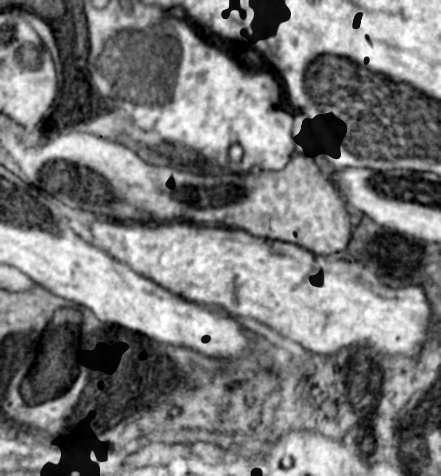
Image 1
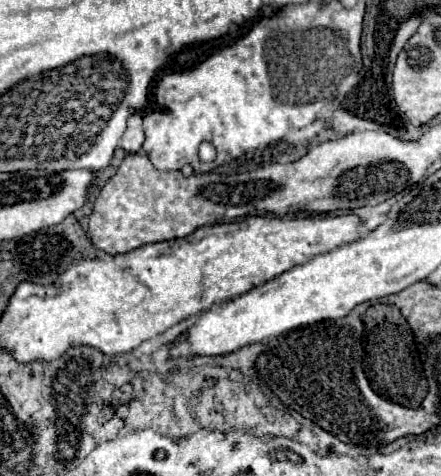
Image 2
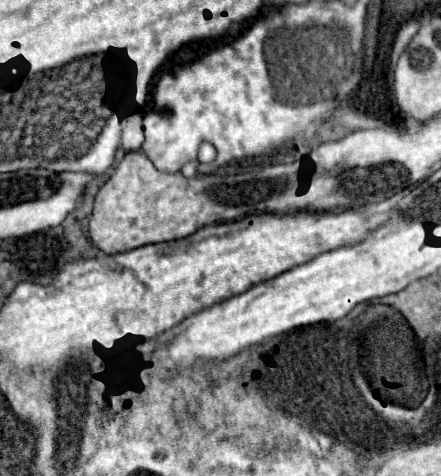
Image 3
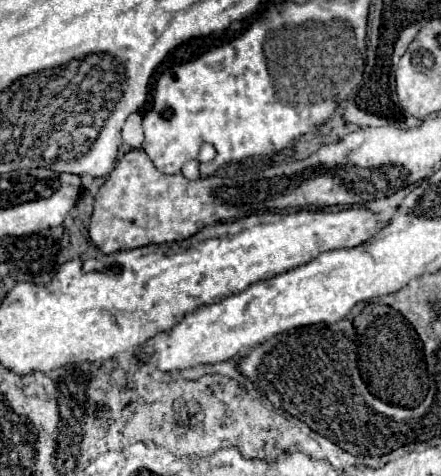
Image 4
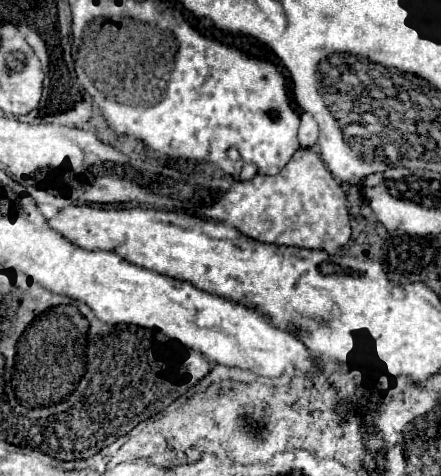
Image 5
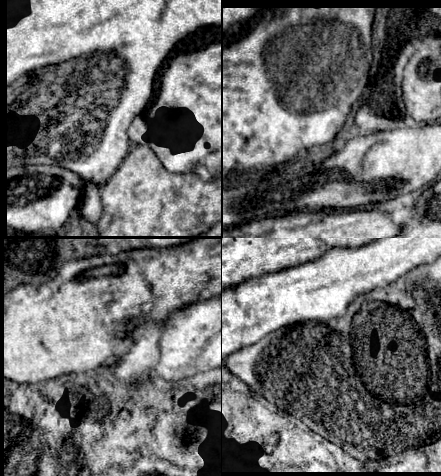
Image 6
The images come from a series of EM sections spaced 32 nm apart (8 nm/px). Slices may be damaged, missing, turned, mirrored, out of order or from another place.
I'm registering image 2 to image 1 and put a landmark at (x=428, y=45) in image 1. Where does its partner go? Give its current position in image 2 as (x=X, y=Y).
(x=2, y=41)

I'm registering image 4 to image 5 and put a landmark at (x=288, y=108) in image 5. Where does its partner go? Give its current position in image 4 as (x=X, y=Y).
(x=152, y=108)

